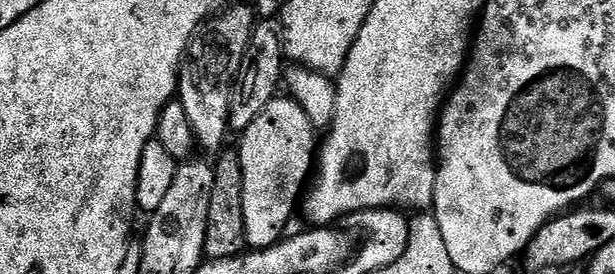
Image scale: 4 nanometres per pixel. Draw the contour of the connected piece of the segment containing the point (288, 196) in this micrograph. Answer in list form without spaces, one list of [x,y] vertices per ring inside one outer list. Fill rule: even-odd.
[[[276,96],[273,101],[261,112],[261,116],[257,116],[257,120],[253,120],[253,124],[249,124],[247,130],[242,131],[243,138],[237,143],[239,151],[239,159],[241,160],[241,176],[243,177],[243,208],[245,214],[245,236],[247,237],[247,246],[253,250],[260,250],[261,248],[269,248],[273,243],[278,242],[280,238],[284,237],[287,229],[287,221],[293,217],[297,210],[297,203],[300,201],[301,195],[304,193],[305,187],[308,185],[309,179],[313,174],[313,167],[317,162],[317,142],[315,146],[315,135],[317,130],[312,126],[309,116],[305,114],[302,108],[291,96]]]

